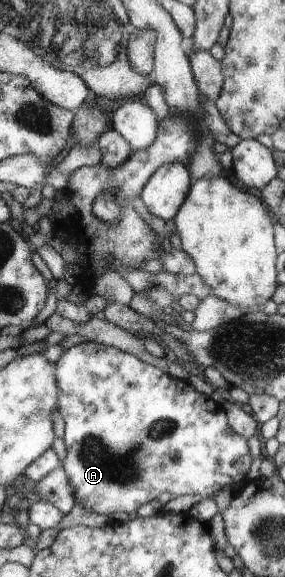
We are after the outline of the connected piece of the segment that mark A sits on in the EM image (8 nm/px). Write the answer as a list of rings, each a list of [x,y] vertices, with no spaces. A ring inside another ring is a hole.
[[[81,342],[80,344],[71,346],[66,349],[56,363],[56,377],[58,381],[58,407],[60,415],[64,417],[66,423],[65,445],[67,455],[63,461],[63,467],[69,474],[71,485],[74,487],[76,503],[81,505],[86,511],[103,513],[106,516],[113,511],[124,511],[128,513],[137,513],[139,507],[143,507],[145,503],[151,503],[153,499],[160,499],[163,496],[173,495],[181,497],[181,495],[193,495],[195,498],[213,498],[218,491],[235,485],[242,485],[246,482],[249,467],[253,463],[253,457],[249,453],[249,443],[245,436],[239,435],[230,424],[227,412],[223,409],[223,405],[213,401],[213,399],[198,393],[191,387],[187,379],[174,378],[167,372],[157,369],[153,365],[141,361],[138,355],[123,351],[120,347],[110,346],[107,344],[95,342]]]

